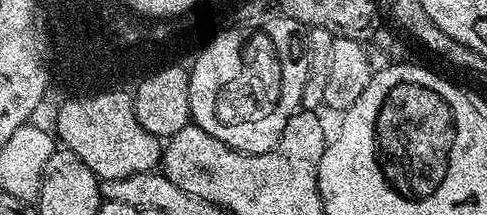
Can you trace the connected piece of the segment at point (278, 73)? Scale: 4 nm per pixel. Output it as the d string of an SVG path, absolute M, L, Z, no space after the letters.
M268 28L264 32L255 32L250 29L250 38L244 36L240 40L240 58L238 58L238 70L236 74L224 82L220 88L242 88L236 94L214 94L212 104L216 114L212 116L212 120L222 120L224 114L232 112L242 100L248 100L250 108L252 108L252 116L250 122L256 120L264 120L270 114L274 114L278 110L280 104L280 96L282 96L282 84L284 84L284 56L278 48L278 30Z

